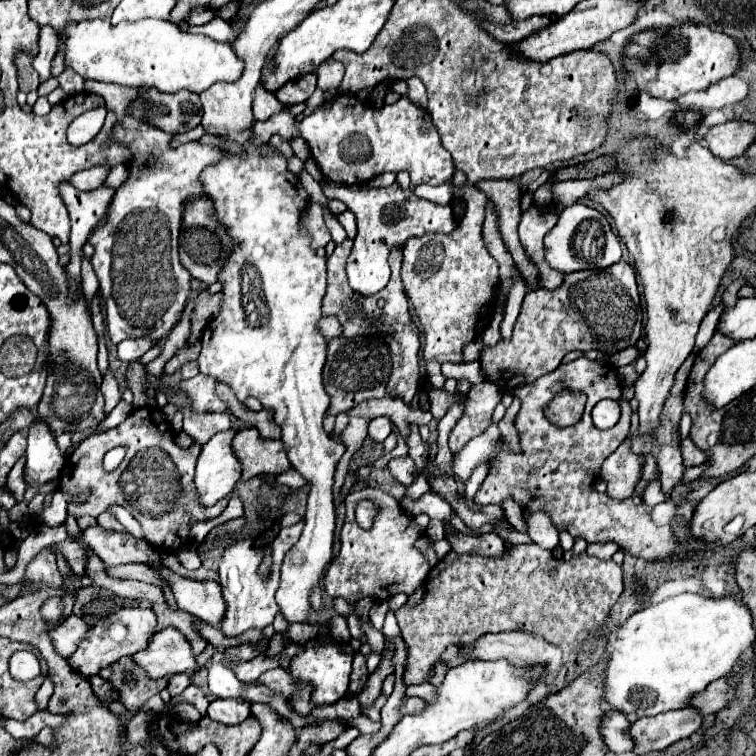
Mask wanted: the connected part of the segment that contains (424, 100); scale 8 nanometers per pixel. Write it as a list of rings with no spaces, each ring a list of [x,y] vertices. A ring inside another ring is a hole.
[[[417,76],[410,77],[406,80],[408,92],[406,94],[410,102],[426,109],[428,103],[427,91],[423,82]]]

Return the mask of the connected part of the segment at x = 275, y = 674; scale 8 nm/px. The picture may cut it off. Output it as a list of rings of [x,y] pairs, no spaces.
[[[274,668],[274,670],[264,672],[264,674],[258,678],[258,682],[268,684],[272,690],[284,694],[288,700],[292,700],[294,694],[296,694],[296,690],[298,690],[296,684],[294,684],[294,680],[290,678],[290,674],[288,674],[284,668]]]

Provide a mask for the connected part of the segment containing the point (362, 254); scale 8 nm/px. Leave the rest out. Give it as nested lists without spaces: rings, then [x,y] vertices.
[[[322,180],[320,186],[326,198],[342,200],[358,220],[358,234],[354,238],[352,254],[348,256],[346,262],[346,272],[348,272],[350,288],[356,290],[360,296],[372,296],[388,284],[390,278],[388,254],[392,248],[404,248],[408,238],[414,236],[424,236],[430,232],[448,234],[456,228],[450,204],[446,206],[434,204],[430,200],[418,198],[412,190],[400,190],[396,184],[386,188],[364,188],[364,186],[332,184]]]

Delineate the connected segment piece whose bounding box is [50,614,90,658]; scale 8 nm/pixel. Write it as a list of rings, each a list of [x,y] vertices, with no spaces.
[[[72,614],[50,632],[50,638],[54,642],[56,652],[64,658],[70,658],[72,650],[76,650],[76,644],[82,642],[82,638],[84,638],[84,634],[88,634],[88,630],[90,630],[90,626],[82,618]]]

